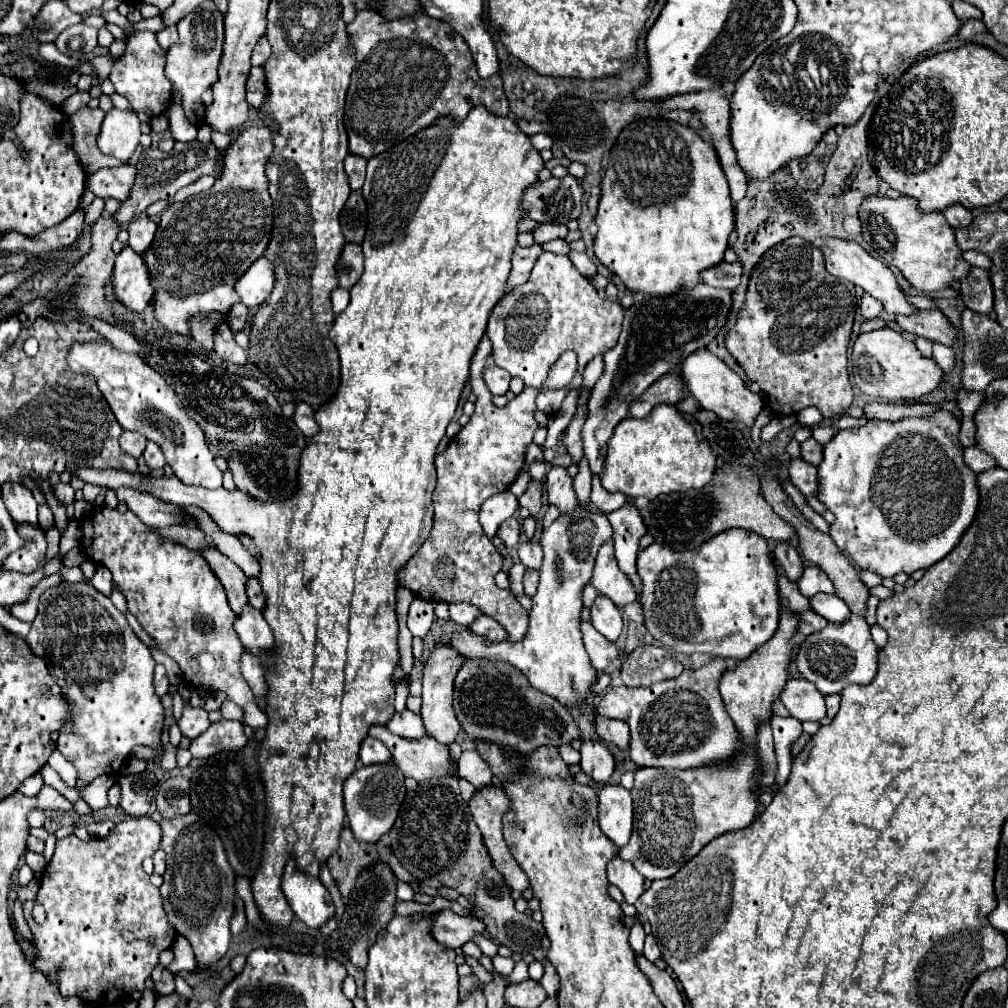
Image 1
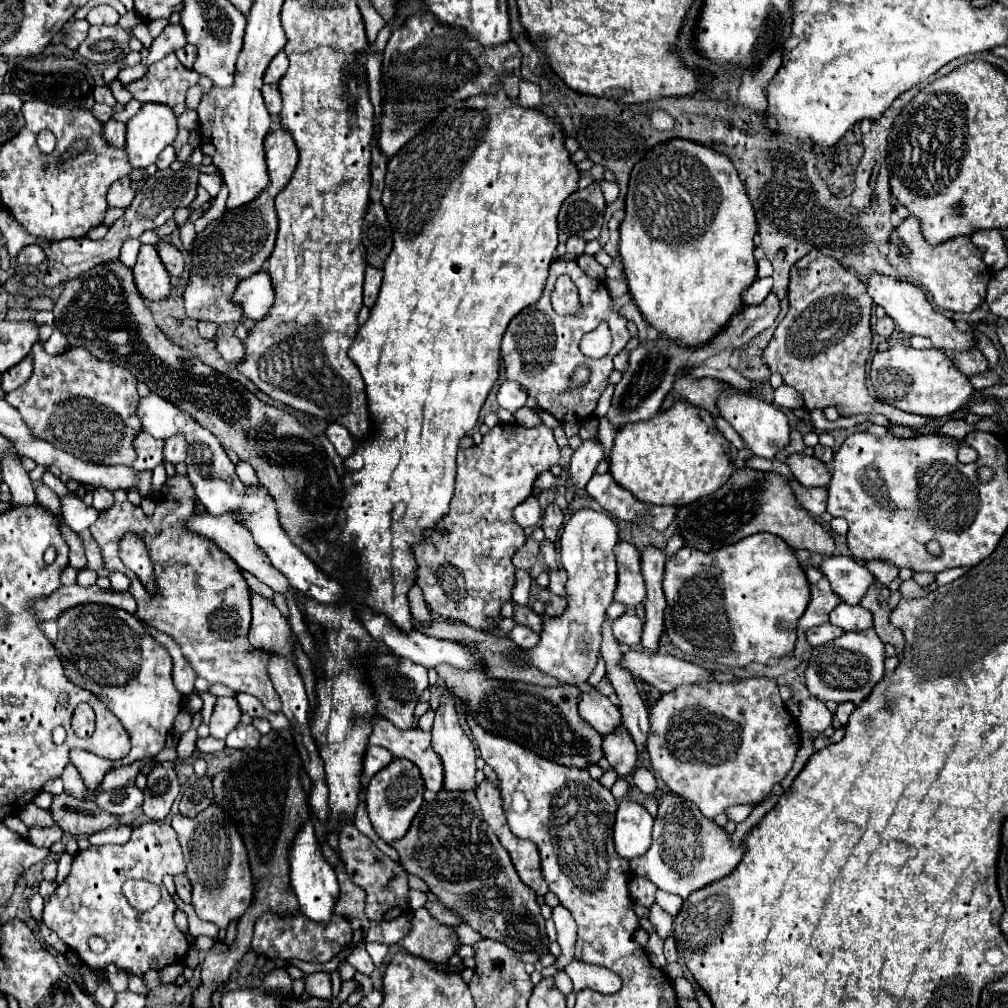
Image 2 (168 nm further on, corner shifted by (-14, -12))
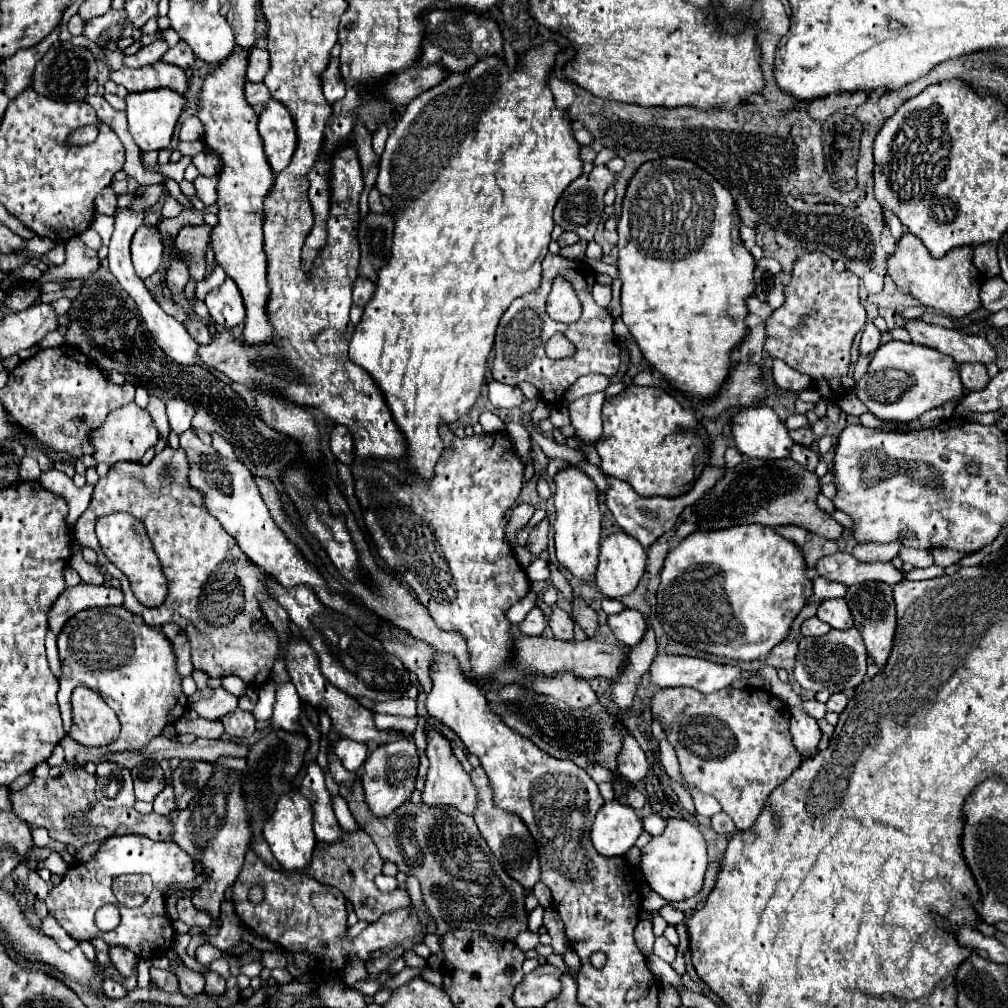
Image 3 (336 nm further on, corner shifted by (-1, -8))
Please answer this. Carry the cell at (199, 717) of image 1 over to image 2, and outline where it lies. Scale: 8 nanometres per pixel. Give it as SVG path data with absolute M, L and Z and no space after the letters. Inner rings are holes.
M218 697L210 717L210 735L226 739L226 735L240 723L240 715L242 711L234 697Z

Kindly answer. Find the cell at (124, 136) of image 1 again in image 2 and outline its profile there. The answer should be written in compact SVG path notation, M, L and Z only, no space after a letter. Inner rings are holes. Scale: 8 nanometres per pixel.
M142 103L140 111L128 121L126 153L134 169L154 163L164 147L172 145L178 133L178 117L168 105Z

